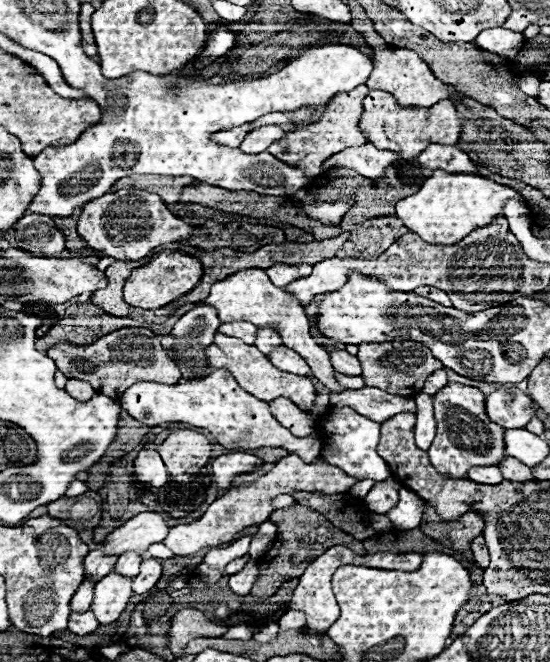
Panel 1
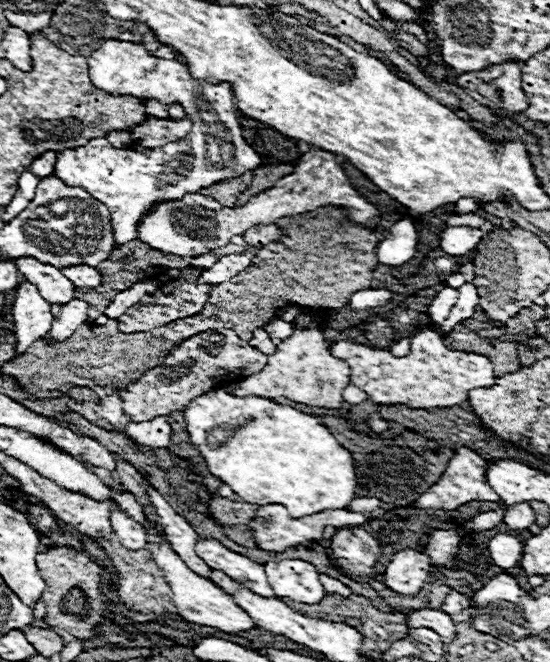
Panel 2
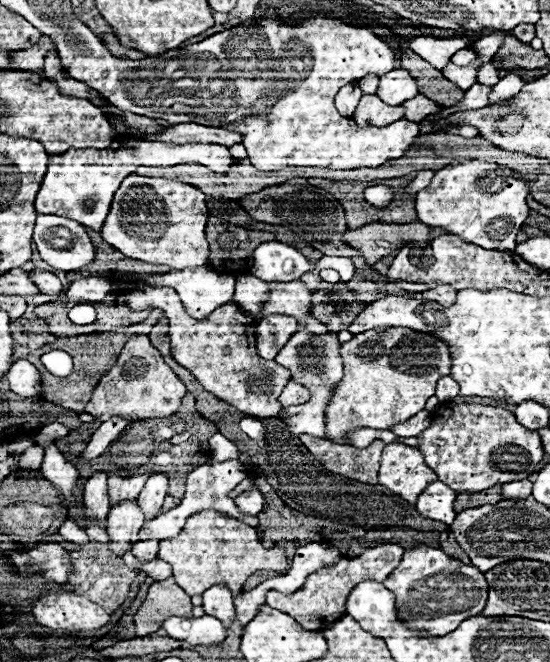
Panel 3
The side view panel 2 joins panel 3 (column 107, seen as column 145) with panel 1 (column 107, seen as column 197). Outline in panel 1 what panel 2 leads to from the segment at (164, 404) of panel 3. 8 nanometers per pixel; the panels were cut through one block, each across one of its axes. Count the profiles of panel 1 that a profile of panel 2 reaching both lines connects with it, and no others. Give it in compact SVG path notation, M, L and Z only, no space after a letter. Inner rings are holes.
M120 328L110 332L108 336L88 344L74 346L68 342L60 342L48 350L48 356L56 362L56 368L68 378L78 378L108 398L120 398L130 384L138 380L158 380L158 384L178 384L182 378L178 366L168 356L168 352L160 346L158 336L150 328Z

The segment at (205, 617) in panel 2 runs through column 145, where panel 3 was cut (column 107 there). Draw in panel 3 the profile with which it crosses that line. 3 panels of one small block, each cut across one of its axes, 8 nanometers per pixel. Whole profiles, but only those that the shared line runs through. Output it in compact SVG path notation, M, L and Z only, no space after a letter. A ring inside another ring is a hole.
M122 500L110 506L106 516L106 528L110 532L110 550L122 556L122 548L132 548L138 540L138 530L144 524L144 514L136 500Z

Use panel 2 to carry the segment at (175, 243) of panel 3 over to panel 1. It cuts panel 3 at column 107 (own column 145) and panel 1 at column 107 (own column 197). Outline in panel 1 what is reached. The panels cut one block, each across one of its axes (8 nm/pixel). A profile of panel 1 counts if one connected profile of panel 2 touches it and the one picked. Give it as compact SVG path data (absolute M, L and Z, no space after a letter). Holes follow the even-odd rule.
M124 188L106 194L100 200L92 200L84 206L78 220L78 234L88 248L94 248L100 254L112 256L116 260L142 260L150 256L156 246L186 240L194 234L194 230L196 226L186 224L182 218L172 214L160 196L138 188Z

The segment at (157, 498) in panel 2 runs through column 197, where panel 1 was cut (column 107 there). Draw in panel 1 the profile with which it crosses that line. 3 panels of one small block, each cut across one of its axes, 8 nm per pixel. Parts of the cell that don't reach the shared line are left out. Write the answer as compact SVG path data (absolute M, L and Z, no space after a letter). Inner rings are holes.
M108 536L98 544L96 550L92 550L86 560L84 560L84 574L90 576L94 582L102 580L102 576L106 576L106 572L110 572L118 560L118 556L108 556L106 554L106 540Z

